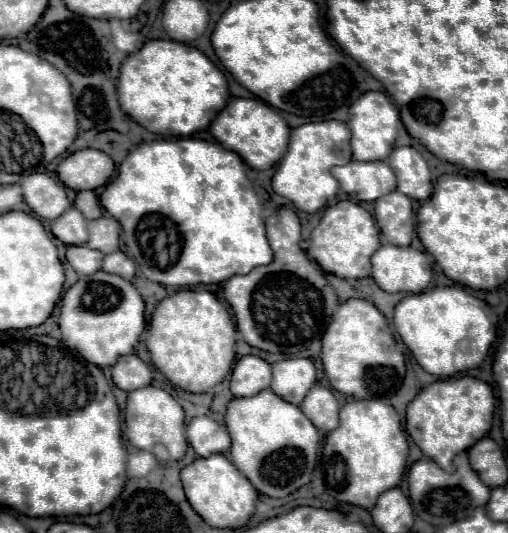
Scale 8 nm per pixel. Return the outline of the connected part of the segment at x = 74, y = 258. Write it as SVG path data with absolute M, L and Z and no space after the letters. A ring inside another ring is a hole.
M68 246L66 260L80 276L88 276L102 268L104 254L100 250L92 250L88 246Z

